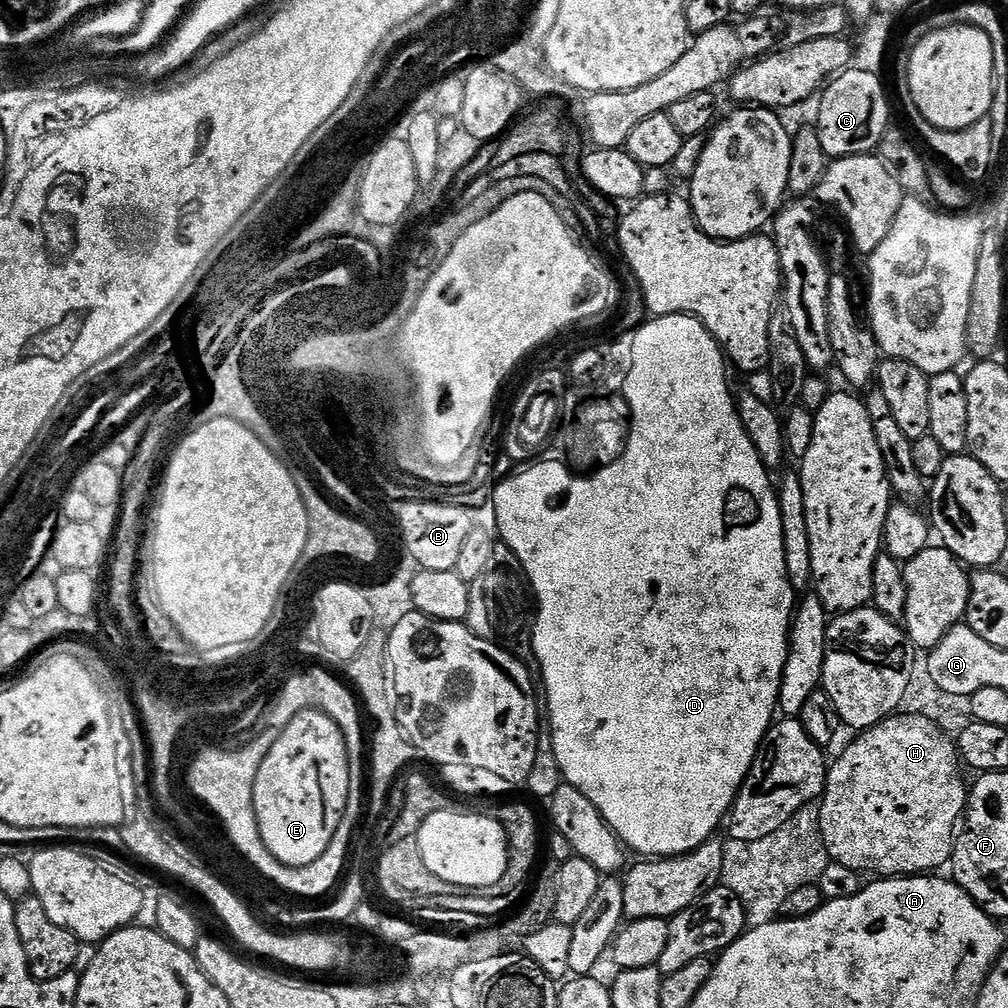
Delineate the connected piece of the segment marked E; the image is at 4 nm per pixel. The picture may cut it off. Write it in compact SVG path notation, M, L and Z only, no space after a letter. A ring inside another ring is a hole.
M311 708L298 713L290 722L290 726L277 731L274 746L270 746L270 754L266 754L266 758L262 758L262 766L258 766L258 774L254 778L254 814L258 818L258 830L262 834L262 842L266 846L266 850L270 850L270 854L274 854L274 858L287 868L301 868L310 866L310 862L318 862L318 858L322 858L322 854L326 854L326 846L330 846L330 838L334 838L344 817L344 811L348 807L350 807L350 766L348 765L348 751L343 730L324 712Z

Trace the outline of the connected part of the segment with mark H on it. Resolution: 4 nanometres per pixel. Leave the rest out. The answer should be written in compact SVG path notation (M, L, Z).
M893 714L880 724L863 729L857 736L860 737L833 764L831 761L824 781L824 795L818 804L820 807L820 834L824 839L830 860L849 867L850 870L859 874L876 872L872 874L880 878L932 874L940 870L943 864L945 867L951 861L954 837L957 835L958 825L961 823L964 810L968 807L968 788L966 787L966 780L964 784L963 778L960 777L962 761L956 751L953 737L938 726L934 726L934 722L930 722L930 718L907 714Z

